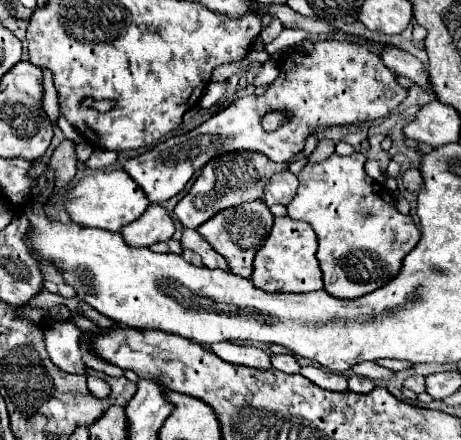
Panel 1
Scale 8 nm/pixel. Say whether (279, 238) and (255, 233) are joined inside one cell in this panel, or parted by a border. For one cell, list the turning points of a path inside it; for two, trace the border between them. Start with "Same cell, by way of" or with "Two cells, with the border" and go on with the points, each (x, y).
Two cells, with the border (250, 279), (254, 271), (256, 252), (260, 251), (264, 242), (268, 239), (275, 217)

